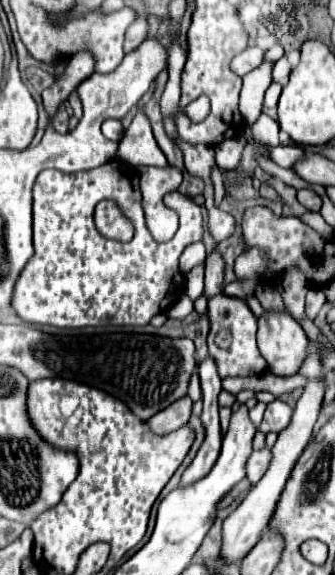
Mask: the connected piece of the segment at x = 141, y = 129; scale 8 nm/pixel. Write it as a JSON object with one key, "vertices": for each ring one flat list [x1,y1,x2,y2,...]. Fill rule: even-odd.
{"vertices":[[137,113,129,129,125,131,117,155,131,165,167,165,167,159,151,133,149,119,143,113]]}

